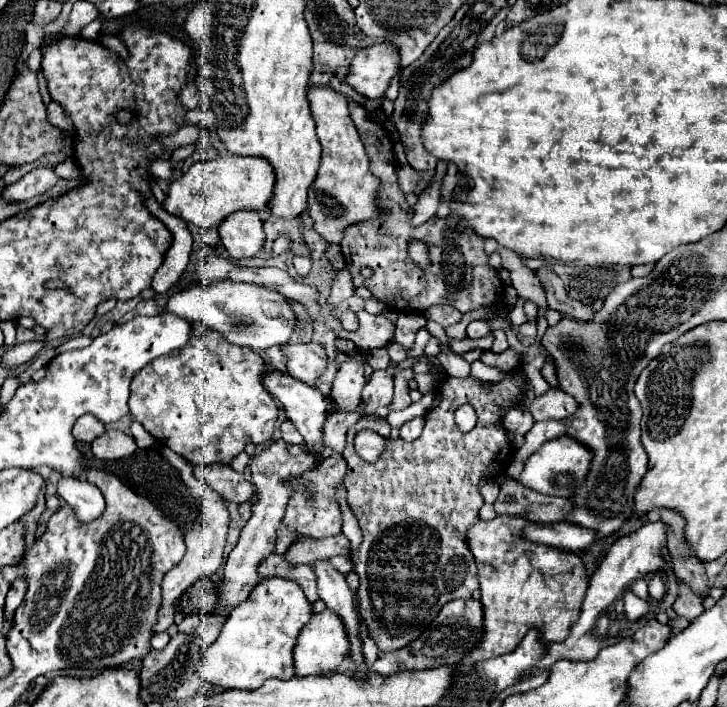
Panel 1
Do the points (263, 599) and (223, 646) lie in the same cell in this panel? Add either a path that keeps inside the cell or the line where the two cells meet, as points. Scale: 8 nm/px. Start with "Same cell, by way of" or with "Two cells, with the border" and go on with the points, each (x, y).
Same cell, by way of (260, 612)

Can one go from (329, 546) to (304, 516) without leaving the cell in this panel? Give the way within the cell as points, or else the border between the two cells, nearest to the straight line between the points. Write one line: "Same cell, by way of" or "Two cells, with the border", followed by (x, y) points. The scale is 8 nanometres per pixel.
Two cells, with the border (285, 554), (290, 545), (300, 537), (323, 539), (324, 537), (342, 534)

